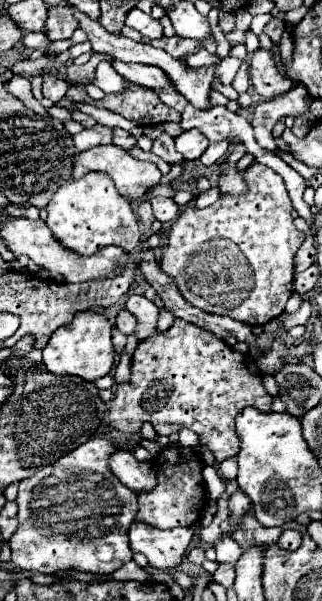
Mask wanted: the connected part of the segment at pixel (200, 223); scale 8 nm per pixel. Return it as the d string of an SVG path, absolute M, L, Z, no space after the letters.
M254 162L248 170L244 170L244 180L248 184L246 194L226 194L204 210L198 210L196 206L186 206L180 212L168 234L168 244L164 248L160 267L170 278L174 278L180 294L192 306L208 314L230 316L248 326L262 326L284 312L284 306L294 292L292 260L306 236L292 222L292 202L282 176L278 176L268 166Z

